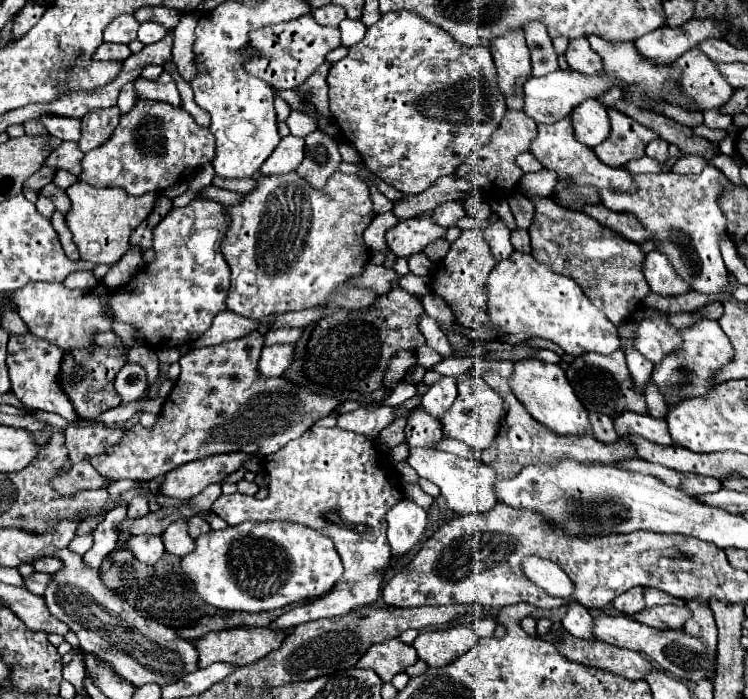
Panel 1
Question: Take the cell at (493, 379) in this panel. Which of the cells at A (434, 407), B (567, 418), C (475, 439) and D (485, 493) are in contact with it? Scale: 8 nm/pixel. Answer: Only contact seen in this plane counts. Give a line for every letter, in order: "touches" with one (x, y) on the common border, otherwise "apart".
A: apart
B: touches (535, 418)
C: touches (502, 411)
D: touches (485, 464)

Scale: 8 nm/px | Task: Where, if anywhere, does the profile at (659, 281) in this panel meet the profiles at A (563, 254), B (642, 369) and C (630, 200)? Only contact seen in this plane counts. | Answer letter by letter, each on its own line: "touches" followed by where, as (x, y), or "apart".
A: touches (644, 274)
B: apart
C: touches (673, 268)

